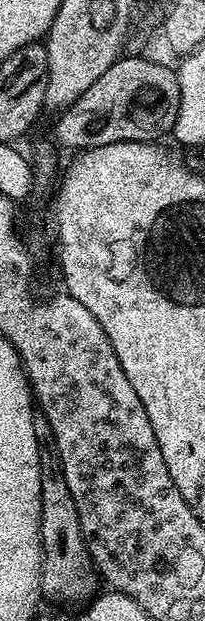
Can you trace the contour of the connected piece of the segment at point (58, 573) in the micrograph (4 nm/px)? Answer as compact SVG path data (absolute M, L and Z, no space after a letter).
M57 465L44 466L42 473L42 523L40 525L40 537L43 547L42 563L42 596L51 599L61 599L63 601L84 602L94 596L96 592L95 581L97 582L96 572L92 569L93 562L87 545L84 543L83 533L80 530L80 515L76 504L73 503L72 496L69 495L68 484L65 483L62 469Z

